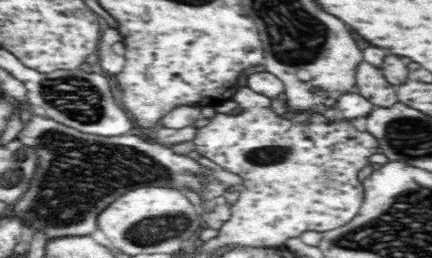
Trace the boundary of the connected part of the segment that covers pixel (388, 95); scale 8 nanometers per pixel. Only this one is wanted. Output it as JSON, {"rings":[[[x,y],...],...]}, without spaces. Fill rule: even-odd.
{"rings":[[[361,60],[355,68],[354,90],[374,106],[391,106],[398,101],[395,89],[372,64]]]}

